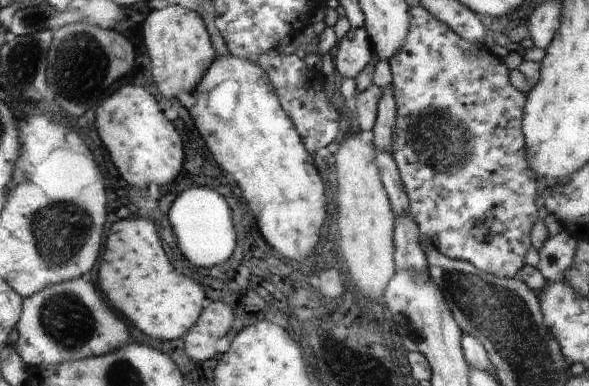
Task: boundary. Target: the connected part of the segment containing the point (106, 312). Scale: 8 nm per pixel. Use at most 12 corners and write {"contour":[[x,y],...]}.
{"contour":[[93,278],[25,299],[16,348],[40,369],[127,348]]}

